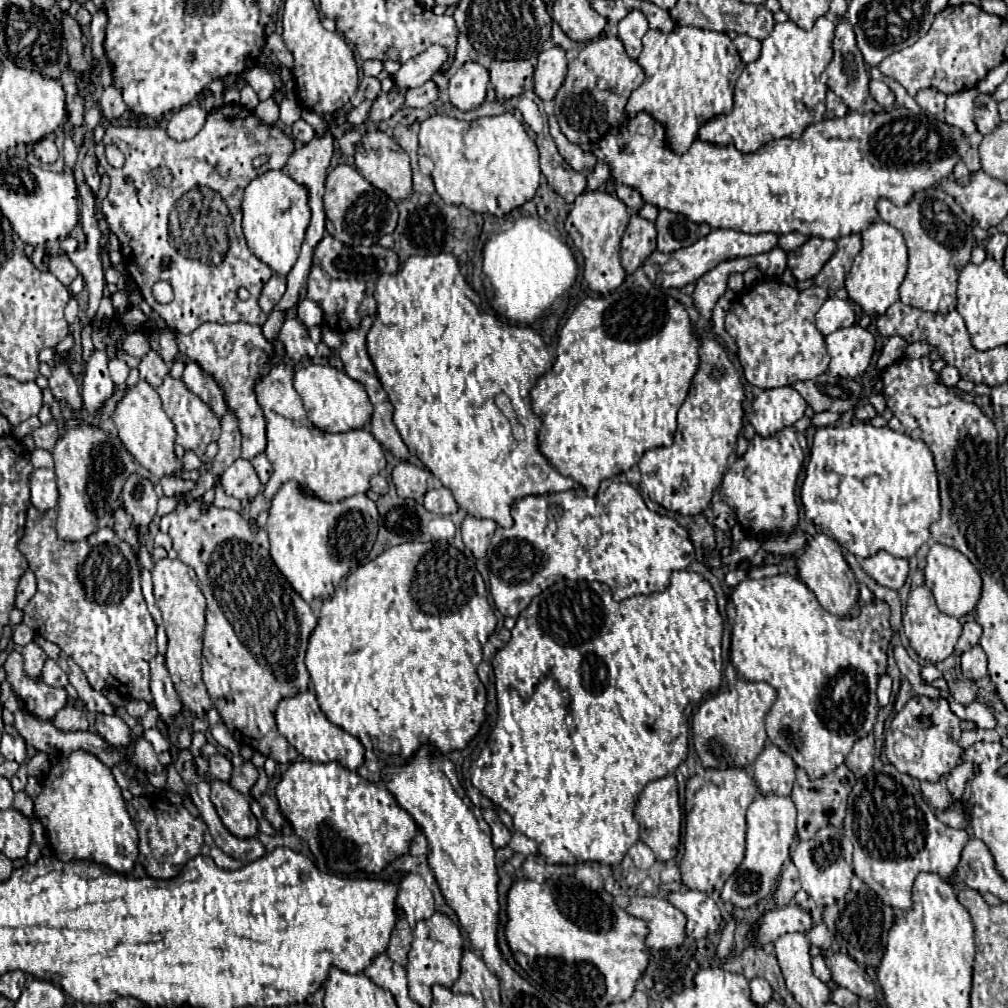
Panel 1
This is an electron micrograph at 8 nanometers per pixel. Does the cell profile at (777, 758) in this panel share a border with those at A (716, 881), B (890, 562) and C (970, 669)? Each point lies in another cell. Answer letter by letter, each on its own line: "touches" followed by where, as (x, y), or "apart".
A: touches (754, 780)
B: apart
C: apart

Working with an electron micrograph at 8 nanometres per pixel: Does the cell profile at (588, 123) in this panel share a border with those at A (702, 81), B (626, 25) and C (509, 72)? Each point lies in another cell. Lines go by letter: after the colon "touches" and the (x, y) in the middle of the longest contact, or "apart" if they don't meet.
A: touches (644, 77)
B: touches (626, 50)
C: apart

